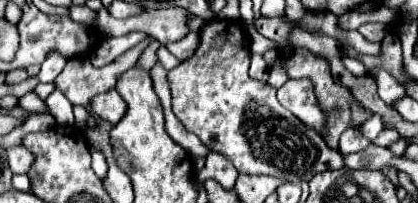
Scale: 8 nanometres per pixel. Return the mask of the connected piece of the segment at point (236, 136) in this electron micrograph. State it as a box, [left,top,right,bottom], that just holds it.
[167,18,345,184]

